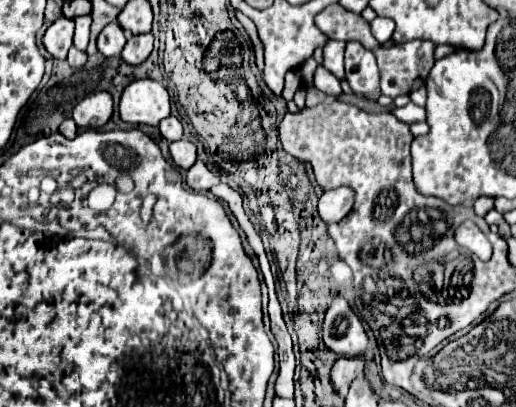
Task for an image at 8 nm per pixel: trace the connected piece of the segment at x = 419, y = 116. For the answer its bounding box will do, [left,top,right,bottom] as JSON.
[390,102,426,124]

